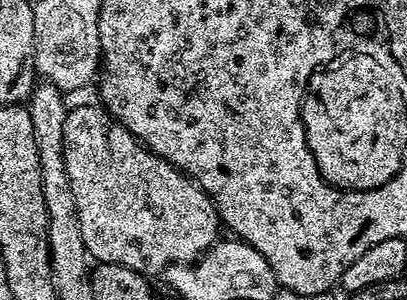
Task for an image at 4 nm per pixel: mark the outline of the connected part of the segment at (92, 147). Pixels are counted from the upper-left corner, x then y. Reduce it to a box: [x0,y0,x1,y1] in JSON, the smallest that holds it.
[63,104,220,278]

